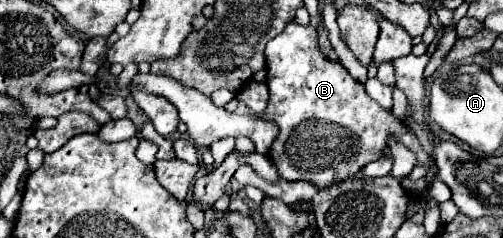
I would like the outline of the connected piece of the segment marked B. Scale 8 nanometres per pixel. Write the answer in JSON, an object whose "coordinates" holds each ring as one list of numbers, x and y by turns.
{"coordinates":[[294,20,288,22,284,32,266,46,266,68,270,100,262,118,280,126,280,136,268,152,280,178,310,180,318,188,326,188,332,182,356,174,368,162,382,158,392,134,416,152,418,164,430,162,430,156,404,122,378,106,346,68,322,56,314,26,300,26]]}

